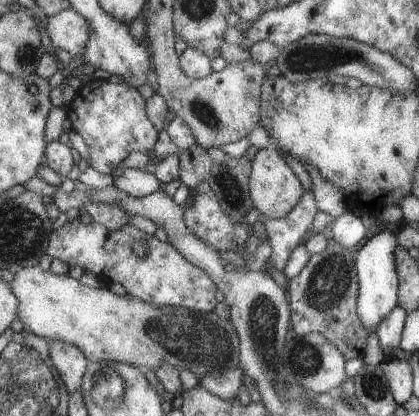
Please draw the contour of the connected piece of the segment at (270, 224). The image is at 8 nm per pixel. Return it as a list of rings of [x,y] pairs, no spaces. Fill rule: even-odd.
[[[306,191],[302,195],[301,202],[289,213],[278,219],[267,219],[262,223],[267,242],[270,244],[272,254],[266,261],[268,268],[274,268],[281,272],[285,268],[287,259],[294,249],[294,246],[300,242],[302,234],[308,230],[312,216],[316,214],[316,202],[313,194]]]

